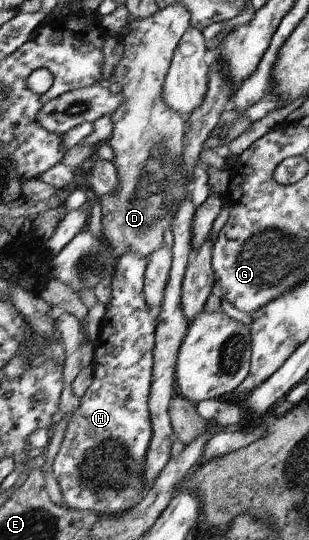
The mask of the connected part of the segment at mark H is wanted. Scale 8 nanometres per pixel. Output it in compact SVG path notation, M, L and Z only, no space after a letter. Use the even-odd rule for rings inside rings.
M136 252L124 253L116 263L111 281L111 299L101 321L99 338L93 342L93 381L81 396L79 407L72 412L54 459L54 477L65 503L71 508L118 514L138 504L147 491L144 487L144 463L152 441L149 387L152 387L151 367L155 367L153 343L156 343L155 323L144 296L147 265L148 260Z

